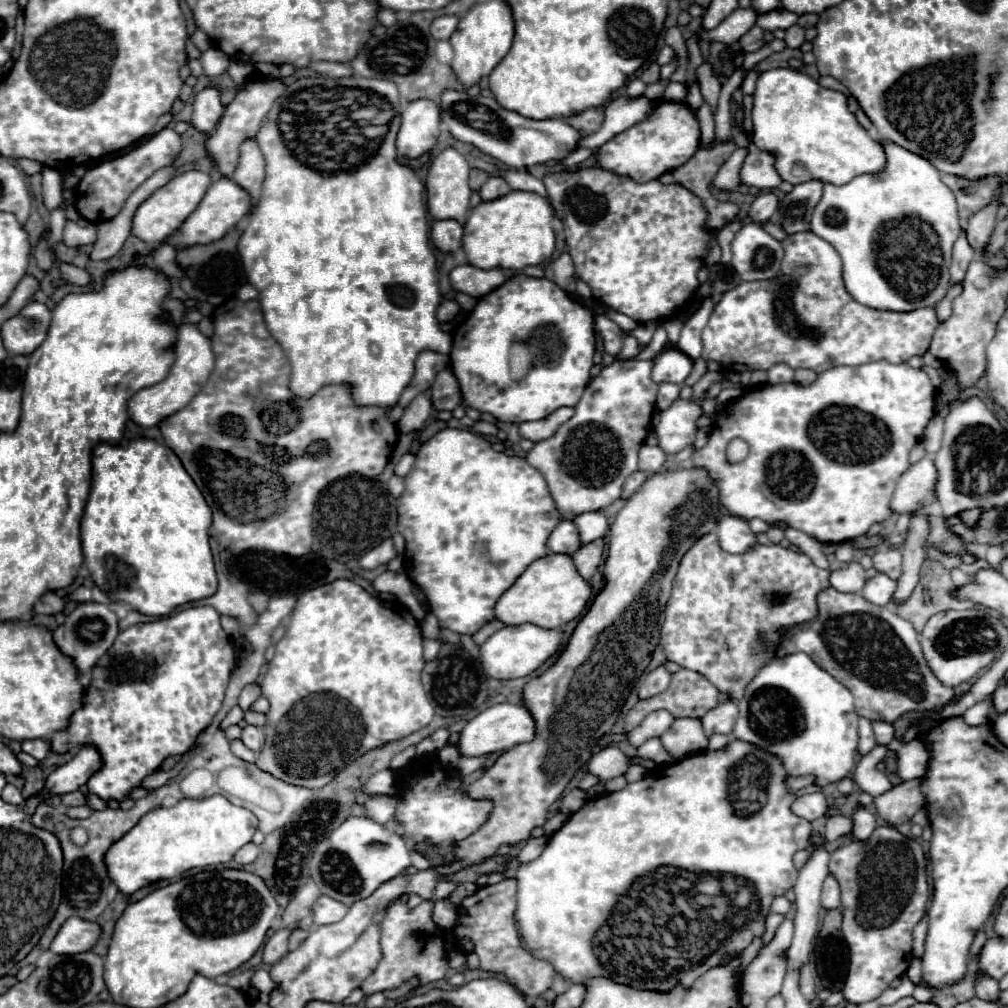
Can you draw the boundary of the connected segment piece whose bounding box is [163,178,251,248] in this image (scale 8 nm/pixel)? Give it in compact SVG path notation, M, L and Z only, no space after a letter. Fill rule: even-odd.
M219 178L217 182L213 182L209 186L209 190L207 190L205 198L199 202L197 210L173 234L169 234L169 238L165 238L163 244L171 244L175 248L185 248L185 246L195 246L195 244L215 242L215 240L223 238L233 226L237 226L237 222L241 222L249 212L251 212L249 194L245 194L245 190L241 190L233 180Z

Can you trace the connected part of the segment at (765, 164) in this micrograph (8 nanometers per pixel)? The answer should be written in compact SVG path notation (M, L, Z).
M753 144L747 146L747 156L739 176L741 184L757 186L759 190L775 190L781 184L781 178L773 168L773 154L763 152Z

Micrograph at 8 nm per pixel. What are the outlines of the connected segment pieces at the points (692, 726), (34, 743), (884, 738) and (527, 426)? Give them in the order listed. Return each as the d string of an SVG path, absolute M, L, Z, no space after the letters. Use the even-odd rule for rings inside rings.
M679 718L661 736L665 750L675 758L683 760L693 754L701 754L707 748L707 736L699 718Z
M41 738L25 740L25 742L21 744L21 748L23 748L23 752L31 754L31 756L37 758L37 760L43 760L43 758L47 756L47 752L49 752L49 744L47 744L45 740L41 740Z
M875 720L875 722L873 722L873 732L875 732L875 738L877 738L879 744L889 744L889 740L891 740L893 734L895 734L893 726L887 724L887 722L883 722L883 720Z
M559 408L555 410L553 414L549 414L547 418L541 418L541 420L535 420L535 422L523 422L519 424L519 434L523 438L529 438L531 442L539 442L539 440L545 440L549 436L555 434L555 430L573 416L573 408Z

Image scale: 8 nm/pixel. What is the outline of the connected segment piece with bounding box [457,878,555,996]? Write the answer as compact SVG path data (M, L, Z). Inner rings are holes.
M505 878L499 884L479 888L473 896L467 896L461 902L457 926L463 926L463 952L465 954L475 952L479 956L479 968L483 972L505 976L507 982L513 984L525 996L539 996L551 988L555 968L549 962L535 958L521 946L521 936L513 920L515 894L517 894L517 882Z

